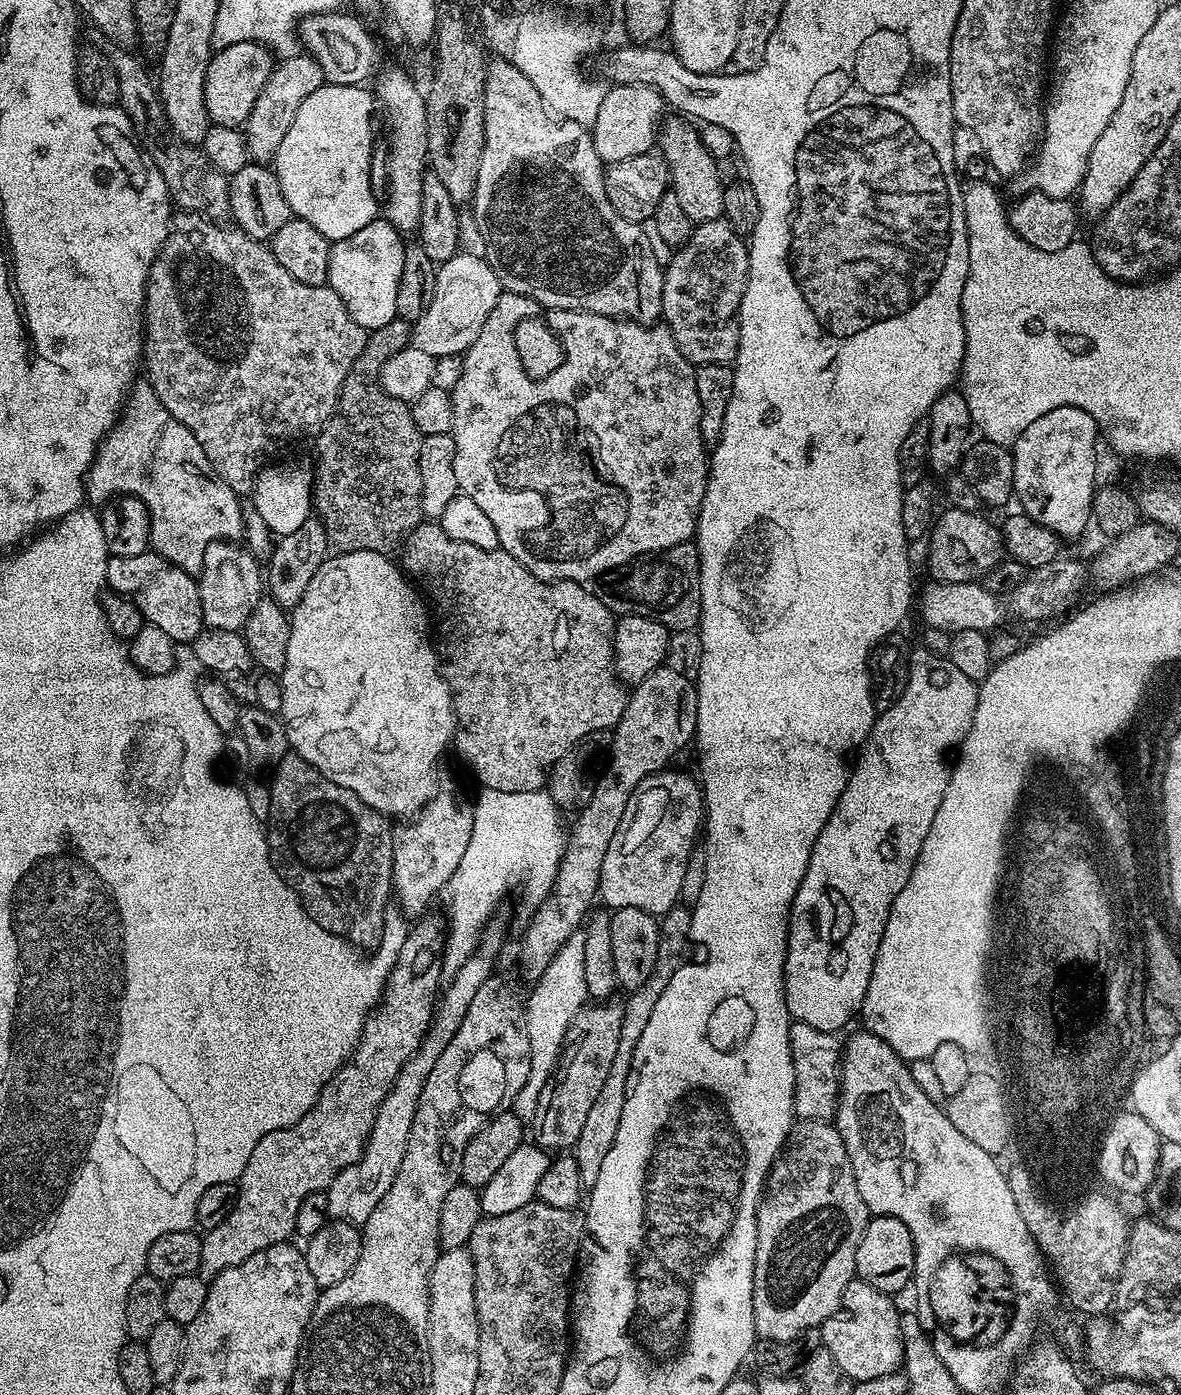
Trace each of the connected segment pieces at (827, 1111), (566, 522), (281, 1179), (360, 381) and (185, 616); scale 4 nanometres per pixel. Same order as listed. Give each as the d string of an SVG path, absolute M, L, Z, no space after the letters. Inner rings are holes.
M806 1022L790 1023L790 1054L794 1062L794 1106L800 1120L831 1121L836 1114L836 1103L840 1101L840 1070L842 1067L842 1040L839 1035L814 1030Z
M502 294L502 295L501 295L501 296L500 296L500 297L499 297L499 298L498 298L498 302L497 302L497 303L496 303L496 305L495 305L495 306L494 306L494 310L490 310L490 318L486 318L486 326L482 326L482 334L478 334L478 338L474 338L474 342L473 342L473 343L472 343L472 344L471 344L471 346L470 346L470 347L469 347L469 348L468 348L468 350L467 350L467 353L466 353L466 357L465 357L465 358L464 358L464 359L462 359L462 374L461 374L461 375L459 375L459 377L458 377L458 384L457 384L457 385L456 385L456 386L454 386L454 387L453 387L453 388L452 388L452 391L451 391L451 393L450 393L450 395L451 395L451 398L452 398L452 410L453 410L453 418L452 418L452 430L451 430L451 433L450 433L450 435L451 435L451 437L452 437L452 441L453 441L453 442L454 442L454 446L455 446L455 447L456 447L456 449L455 449L455 450L454 450L454 476L455 476L455 478L456 478L456 486L457 486L457 489L459 489L459 491L460 491L460 492L461 492L461 493L463 493L463 495L465 495L465 496L468 496L468 497L469 497L469 498L470 498L470 499L472 499L472 501L473 501L473 502L474 502L474 503L476 503L476 504L477 504L477 505L478 505L478 506L479 506L479 507L480 507L480 508L481 508L481 509L482 509L482 511L483 511L483 512L484 512L484 513L485 513L485 514L486 514L486 518L490 518L490 522L494 522L494 530L498 530L498 542L499 542L499 543L500 543L500 547L501 547L501 548L503 548L503 549L504 549L504 551L506 551L506 552L508 552L508 553L509 553L509 554L511 554L511 555L512 555L512 556L513 556L513 558L515 558L515 559L516 559L516 560L517 560L517 561L518 561L518 562L522 562L522 566L526 566L526 570L530 570L530 571L531 571L531 572L532 572L532 573L533 573L533 574L534 574L534 575L536 575L536 577L537 577L537 578L538 578L538 579L539 579L539 580L547 580L547 581L549 581L549 582L555 582L555 581L558 581L558 580L574 580L574 581L577 581L577 582L589 582L589 581L588 581L588 580L592 580L592 579L594 579L594 580L593 580L593 581L595 581L595 580L596 580L596 579L597 579L597 578L600 578L600 577L603 577L603 575L604 575L604 573L606 573L606 572L608 572L608 571L609 571L609 570L611 570L611 568L617 568L617 567L618 567L618 566L622 566L622 565L623 565L623 564L629 564L629 563L630 563L630 561L631 561L631 560L634 560L634 559L637 559L637 558L639 558L639 557L641 557L641 556L643 556L643 555L645 555L645 554L651 554L651 553L653 553L653 552L665 552L665 551L666 551L666 550L667 550L667 548L669 548L669 547L670 547L670 546L678 546L678 545L679 545L679 544L687 544L687 543L689 543L689 541L691 541L691 540L692 540L692 539L693 539L693 537L695 537L695 534L696 534L696 523L697 523L697 522L698 522L698 513L700 513L700 507L701 507L701 506L702 506L702 498L703 498L703 497L704 497L704 495L705 495L705 494L706 494L706 486L707 486L707 485L708 485L708 469L709 469L709 467L710 467L710 456L709 456L709 453L708 453L708 452L707 452L707 451L706 451L706 445L705 445L705 443L704 443L704 439L703 439L703 438L702 438L702 430L701 430L701 429L700 429L700 419L701 419L701 418L702 418L702 406L698 406L698 386L697 386L697 385L696 385L696 368L695 368L695 367L694 367L694 366L693 366L693 364L691 364L691 362L690 362L690 361L688 361L688 360L687 360L687 359L686 359L686 358L682 358L682 350L678 350L678 342L674 342L674 334L673 334L673 333L672 333L672 332L671 332L671 331L670 331L670 330L669 330L669 329L668 329L668 327L666 327L666 326L665 326L665 325L664 325L664 324L663 324L663 323L660 323L660 322L657 322L657 323L655 323L655 324L653 324L653 325L651 325L651 326L649 326L649 325L647 325L647 324L639 324L639 323L638 323L638 322L634 322L634 321L633 321L633 320L621 320L621 319L619 319L619 318L617 318L617 317L614 317L614 316L599 316L599 315L598 315L598 314L590 314L590 313L589 313L589 312L566 312L566 311L563 311L563 310L560 310L560 311L557 311L557 312L556 312L556 313L555 313L555 314L552 314L552 315L549 315L549 316L552 316L552 317L550 317L550 318L549 318L549 320L548 320L548 328L549 328L549 329L548 329L548 328L540 328L540 324L539 324L539 322L538 322L538 321L536 321L536 320L532 320L532 319L534 319L534 318L535 318L535 316L536 316L536 315L538 315L538 314L540 314L540 315L541 315L541 312L542 312L542 309L541 309L541 307L540 307L540 305L538 305L538 304L535 304L535 302L533 302L533 301L532 301L532 300L528 300L528 299L526 299L526 297L524 297L524 296L514 296L514 295L511 295L511 294ZM527 320L532 320L532 321L530 321L530 322L529 322L529 324L528 324L528 328L529 328L529 332L520 332L520 324L524 324L524 323L526 323L526 322L527 322Z
M429 918L419 921L417 928L413 927L404 939L402 950L398 954L398 962L390 970L384 994L379 1004L368 1015L368 1021L356 1044L348 1063L343 1064L338 1071L326 1082L322 1094L310 1106L310 1110L294 1126L274 1130L274 1134L266 1134L258 1146L254 1146L254 1154L250 1154L250 1162L246 1162L246 1170L240 1175L236 1190L236 1201L218 1226L207 1229L203 1233L200 1245L199 1275L211 1281L222 1270L230 1270L230 1266L238 1266L238 1262L246 1262L250 1254L258 1254L258 1250L266 1250L266 1246L283 1244L295 1233L298 1206L310 1194L323 1192L330 1182L344 1168L349 1168L362 1154L368 1141L370 1130L374 1126L374 1118L386 1098L386 1094L394 1086L398 1074L406 1062L420 1048L425 1034L432 1027L434 1013L438 1008L438 993L441 991L440 976L442 977L442 953L446 943L443 931L436 929L436 924Z
M399 318L368 332L368 341L366 346L362 346L362 354L354 358L354 366L350 366L350 374L346 374L346 382L342 382L340 397L332 416L315 437L312 503L315 515L325 526L329 545L337 553L354 550L391 553L391 548L399 549L408 533L421 523L422 474L418 458L422 437L418 426L414 426L411 407L398 398L390 398L380 385L380 365L403 348L409 347L411 338L412 324Z
M149 550L134 558L108 556L108 584L113 593L131 600L149 625L168 634L177 645L188 646L205 631L202 600L197 577L181 565L171 564L163 556Z

